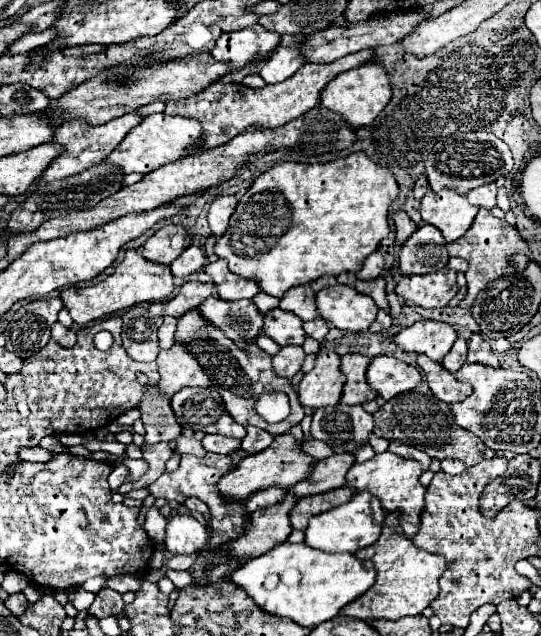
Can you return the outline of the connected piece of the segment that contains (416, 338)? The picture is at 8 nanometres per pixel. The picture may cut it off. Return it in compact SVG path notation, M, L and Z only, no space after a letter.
M422 319L406 329L402 329L394 341L402 351L412 351L412 353L424 353L432 361L442 363L444 355L450 351L450 347L456 341L456 329L448 323L440 321L430 321Z

